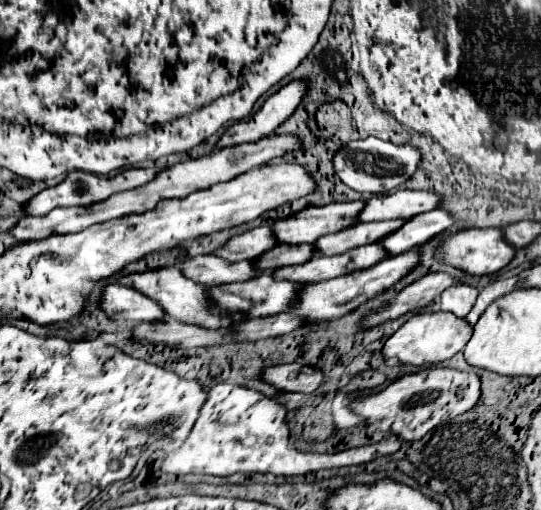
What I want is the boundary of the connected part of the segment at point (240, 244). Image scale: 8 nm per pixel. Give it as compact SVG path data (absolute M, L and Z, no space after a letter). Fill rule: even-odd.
M259 226L259 228L253 228L245 234L241 234L241 236L231 238L225 248L217 250L217 256L225 258L225 260L233 260L233 262L257 260L267 250L271 250L273 246L279 246L279 244L281 242L277 240L271 226Z

